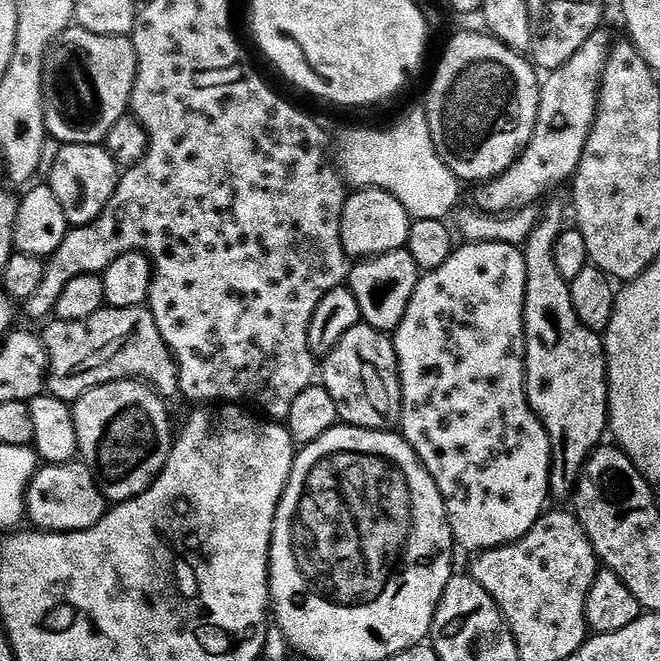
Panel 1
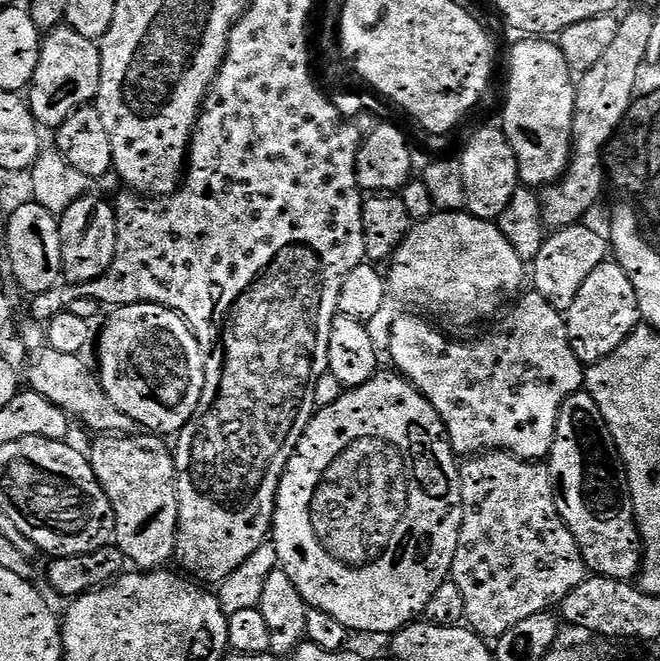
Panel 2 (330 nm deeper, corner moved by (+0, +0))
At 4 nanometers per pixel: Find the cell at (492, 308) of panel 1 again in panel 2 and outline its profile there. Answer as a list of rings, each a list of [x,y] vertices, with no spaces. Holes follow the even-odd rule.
[[[525,291],[495,321],[497,324],[473,344],[463,344],[460,340],[443,336],[431,324],[431,319],[420,314],[400,316],[392,324],[388,352],[396,363],[395,371],[432,403],[442,418],[444,429],[448,431],[448,440],[457,457],[468,458],[485,450],[503,450],[521,460],[543,461],[552,451],[562,402],[567,396],[585,387],[586,368],[572,349],[565,313],[555,308],[543,292],[531,291]]]

